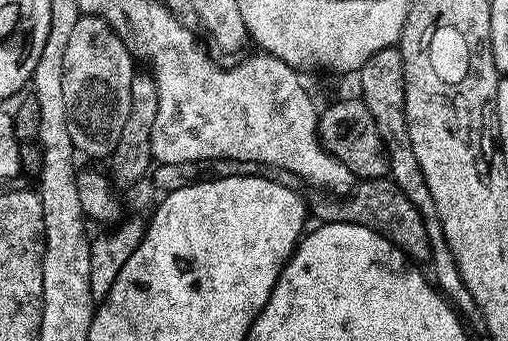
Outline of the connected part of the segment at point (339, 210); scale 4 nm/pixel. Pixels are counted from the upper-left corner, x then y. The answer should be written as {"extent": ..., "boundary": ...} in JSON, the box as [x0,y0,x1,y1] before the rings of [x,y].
{"extent":[306,177,428,241],"boundary":[[[390,177],[357,182],[351,192],[343,197],[333,195],[323,187],[308,187],[306,211],[311,218],[312,215],[316,218],[317,224],[357,223],[393,241],[401,241],[400,239],[424,241],[428,238],[424,216],[414,205],[414,201],[410,201],[410,197],[406,197],[406,193],[402,193],[402,189],[398,189],[398,185]]]}

